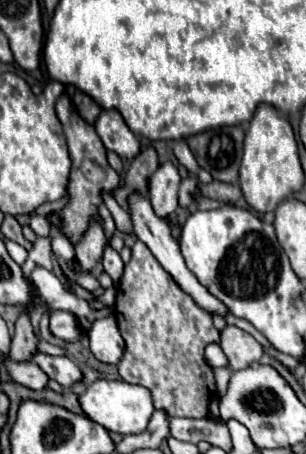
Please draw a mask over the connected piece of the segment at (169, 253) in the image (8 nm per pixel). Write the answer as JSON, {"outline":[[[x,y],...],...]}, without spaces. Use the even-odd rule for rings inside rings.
{"outline":[[[132,194],[132,196],[130,196],[130,216],[132,216],[134,232],[136,232],[138,240],[142,240],[142,242],[150,248],[150,252],[152,252],[154,258],[160,262],[160,266],[172,276],[172,280],[174,280],[202,310],[206,310],[206,312],[210,312],[210,314],[218,314],[218,316],[222,316],[222,318],[224,318],[226,314],[230,314],[228,308],[224,308],[224,304],[220,304],[220,300],[216,300],[216,296],[212,296],[212,294],[208,292],[208,288],[204,288],[204,286],[196,280],[196,276],[186,268],[186,262],[184,262],[184,258],[182,258],[182,254],[180,254],[180,248],[178,248],[178,242],[174,240],[174,236],[172,236],[172,232],[170,232],[166,220],[160,220],[160,218],[154,214],[152,204],[150,204],[148,198],[144,198],[142,194]]]}

